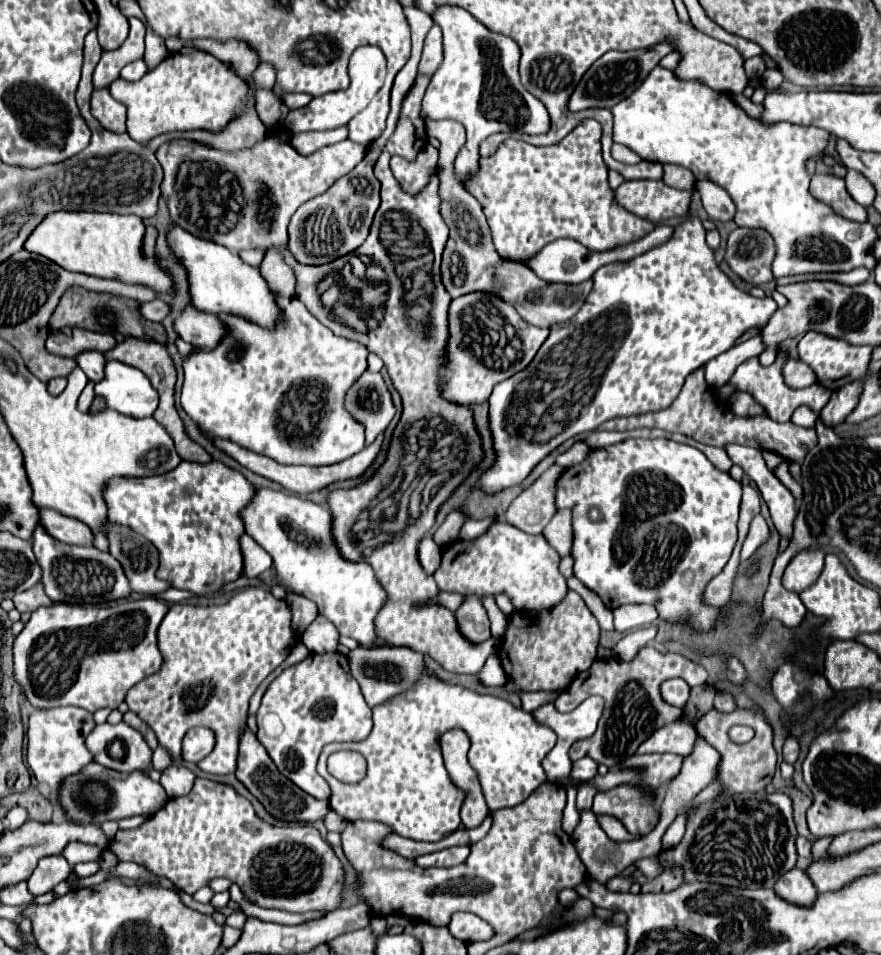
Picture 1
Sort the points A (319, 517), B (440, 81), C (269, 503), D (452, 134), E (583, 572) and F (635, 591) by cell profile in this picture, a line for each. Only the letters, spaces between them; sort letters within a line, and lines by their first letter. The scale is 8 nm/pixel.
A C
B
D
E F

